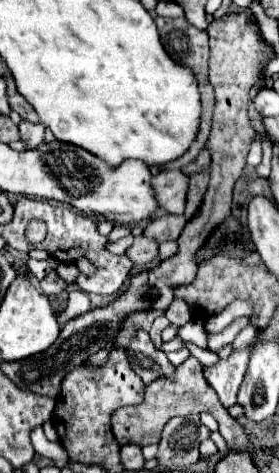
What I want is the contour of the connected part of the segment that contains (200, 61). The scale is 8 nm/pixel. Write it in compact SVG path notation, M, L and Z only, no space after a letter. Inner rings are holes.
M157 16L157 18L155 18L155 24L157 24L159 36L161 36L161 42L163 42L167 54L169 54L175 62L179 62L179 64L183 64L183 66L189 66L189 68L193 70L193 74L197 76L197 82L199 82L199 90L201 90L203 114L201 114L201 130L199 130L199 134L197 134L197 140L193 142L191 150L189 150L183 158L179 158L177 162L165 166L165 168L181 168L181 166L185 166L185 164L189 164L191 160L197 158L197 154L201 152L201 148L205 146L205 142L207 142L207 138L209 138L211 112L213 112L213 104L215 104L215 94L213 94L213 88L211 88L211 84L209 84L209 80L207 80L207 60L209 60L209 42L207 42L207 40L209 40L209 36L207 36L207 32L203 32L203 30L195 28L193 24L189 24L185 16L183 16L183 18L161 18L161 16Z

